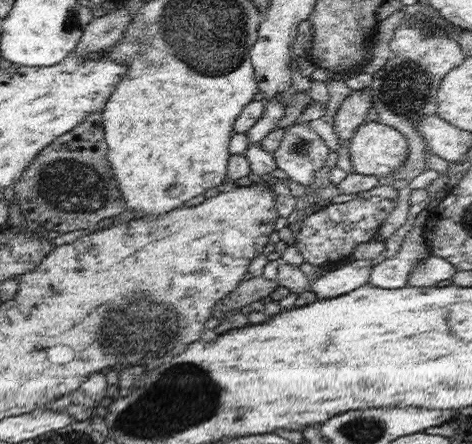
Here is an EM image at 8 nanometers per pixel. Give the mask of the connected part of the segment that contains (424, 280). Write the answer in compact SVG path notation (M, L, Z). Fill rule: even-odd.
M430 255L429 258L422 258L420 263L409 275L408 284L416 287L440 286L449 283L456 273L456 268L440 256Z

